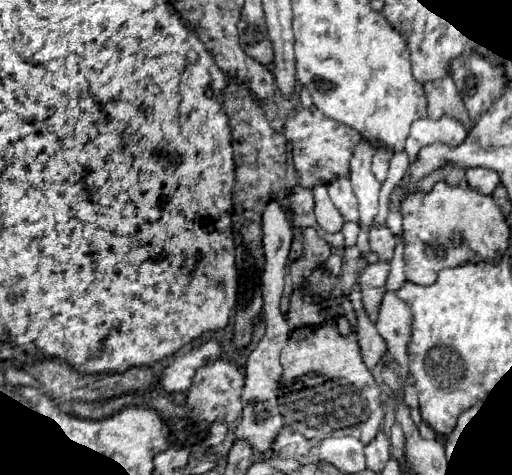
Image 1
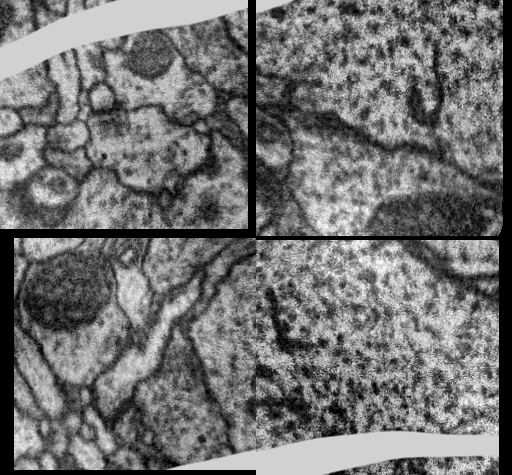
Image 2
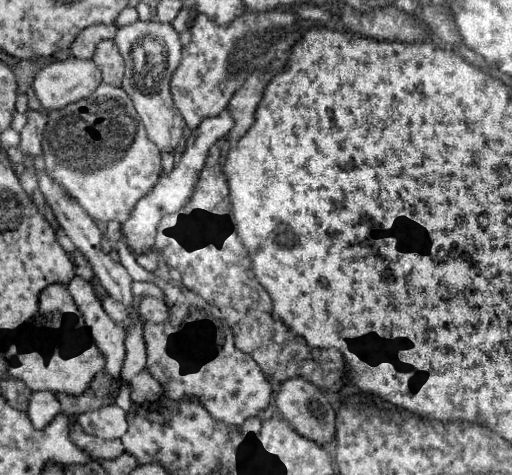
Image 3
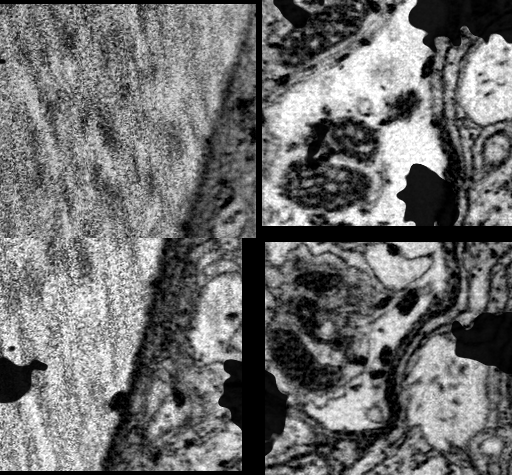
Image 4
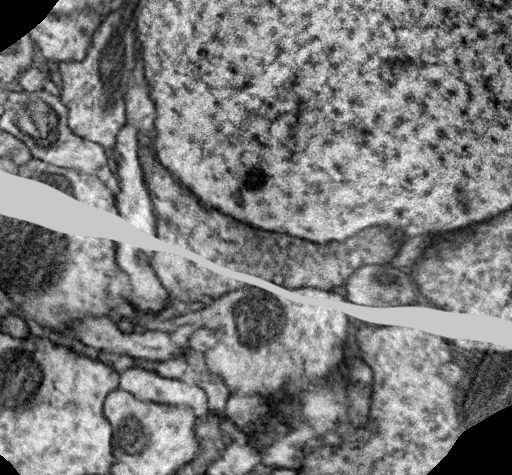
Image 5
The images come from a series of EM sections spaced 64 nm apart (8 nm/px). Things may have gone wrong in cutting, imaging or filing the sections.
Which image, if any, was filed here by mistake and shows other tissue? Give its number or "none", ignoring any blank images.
4

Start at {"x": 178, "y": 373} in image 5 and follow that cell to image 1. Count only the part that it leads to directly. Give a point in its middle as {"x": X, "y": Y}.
{"x": 381, "y": 238}

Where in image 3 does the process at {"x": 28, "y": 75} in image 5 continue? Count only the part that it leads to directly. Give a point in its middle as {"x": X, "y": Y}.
{"x": 169, "y": 8}

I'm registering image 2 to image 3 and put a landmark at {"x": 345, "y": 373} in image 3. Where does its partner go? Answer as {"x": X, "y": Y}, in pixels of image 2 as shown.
{"x": 300, "y": 98}

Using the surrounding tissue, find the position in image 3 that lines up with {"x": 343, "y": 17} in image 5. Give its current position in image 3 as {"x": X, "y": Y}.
{"x": 449, "y": 183}

